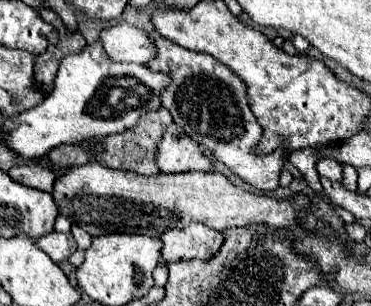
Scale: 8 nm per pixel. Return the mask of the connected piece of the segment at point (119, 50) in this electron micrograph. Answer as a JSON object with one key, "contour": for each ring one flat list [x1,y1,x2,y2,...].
{"contour":[[118,23,100,33,98,39,112,61,130,61,130,63,148,63,154,57,152,39,134,25]]}

